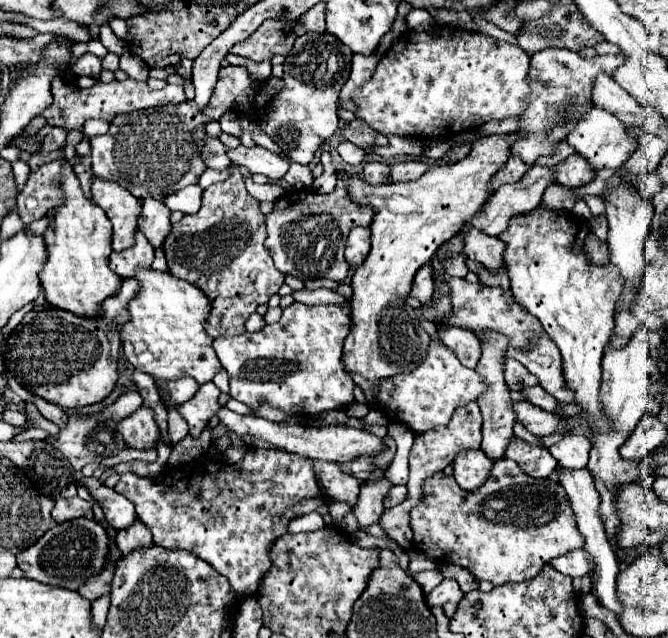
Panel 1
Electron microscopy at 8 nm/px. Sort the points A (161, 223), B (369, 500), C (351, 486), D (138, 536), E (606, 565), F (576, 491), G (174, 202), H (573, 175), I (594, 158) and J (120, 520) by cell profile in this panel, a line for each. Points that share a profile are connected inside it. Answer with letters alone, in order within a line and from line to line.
A
B
C
D
E F
G
H
I
J

